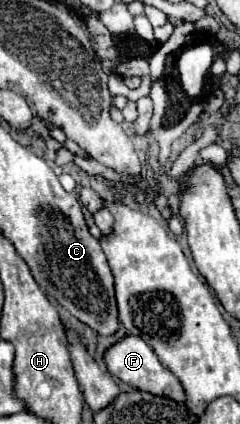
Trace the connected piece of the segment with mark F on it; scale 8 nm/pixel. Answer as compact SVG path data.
M126 336L122 338L118 344L114 344L106 354L104 354L104 362L110 370L112 376L120 378L122 382L142 390L142 392L150 392L156 396L168 396L176 402L186 402L186 392L180 384L180 380L158 360L156 352L140 338L140 336Z

